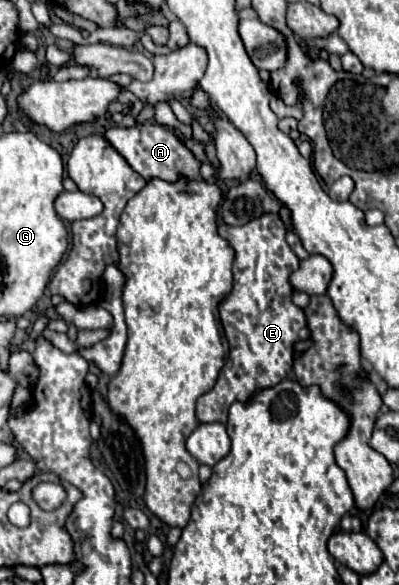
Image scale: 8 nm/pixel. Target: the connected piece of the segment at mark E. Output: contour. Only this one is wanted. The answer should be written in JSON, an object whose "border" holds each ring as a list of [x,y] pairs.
{"border":[[[262,215],[242,227],[234,229],[220,229],[220,235],[234,247],[234,287],[230,295],[220,303],[220,317],[222,325],[230,343],[230,357],[224,363],[216,385],[198,399],[196,417],[200,423],[226,423],[228,409],[234,401],[246,401],[254,391],[262,387],[274,387],[282,379],[290,377],[292,363],[294,363],[294,343],[310,339],[310,329],[306,325],[306,315],[300,307],[292,303],[292,287],[290,287],[290,273],[298,269],[298,257],[290,251],[286,243],[286,229],[278,215]]]}

